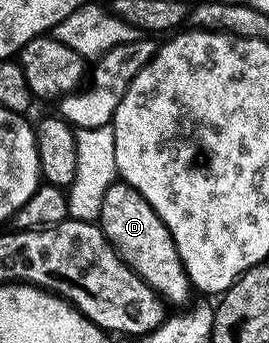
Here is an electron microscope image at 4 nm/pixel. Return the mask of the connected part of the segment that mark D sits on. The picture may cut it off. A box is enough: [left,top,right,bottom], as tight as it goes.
[99,182,191,306]

